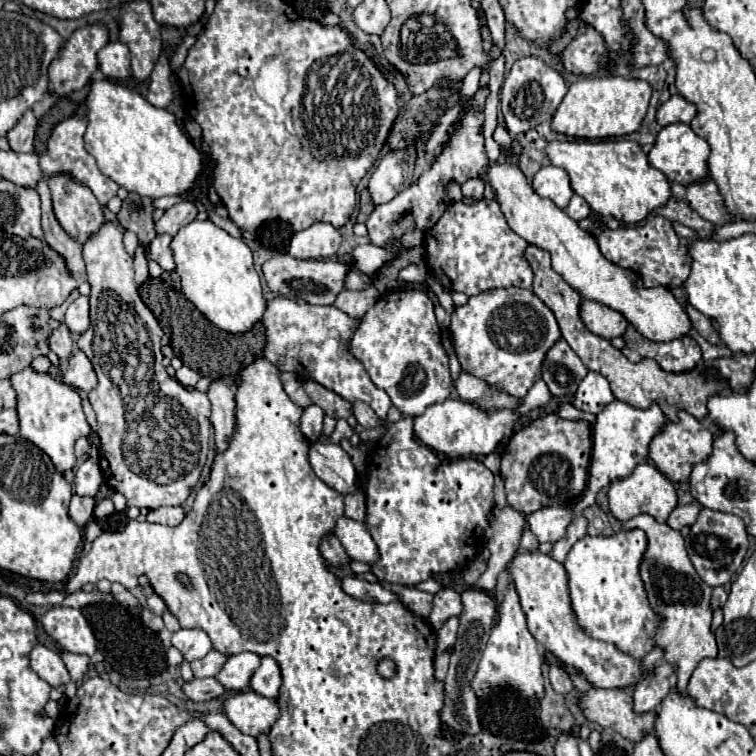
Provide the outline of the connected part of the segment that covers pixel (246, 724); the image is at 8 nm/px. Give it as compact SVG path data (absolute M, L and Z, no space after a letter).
M254 691L250 693L238 693L224 703L226 717L246 735L260 735L268 733L270 727L280 717L280 705L278 699L262 697Z

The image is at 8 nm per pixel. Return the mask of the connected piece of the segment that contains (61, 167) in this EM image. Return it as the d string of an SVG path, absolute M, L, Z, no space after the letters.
M70 117L66 121L58 123L48 139L48 151L40 157L40 169L48 175L56 175L62 171L70 173L76 181L80 181L82 185L88 185L92 189L92 193L96 195L100 205L106 205L116 195L118 183L112 181L110 177L104 177L96 165L96 159L84 149L84 139L82 139L84 131L86 131L86 119L82 119L82 117Z

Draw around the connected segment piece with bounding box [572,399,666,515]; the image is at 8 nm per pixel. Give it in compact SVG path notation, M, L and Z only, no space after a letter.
M614 399L610 405L606 405L604 411L598 413L594 429L592 429L594 449L592 449L592 461L590 461L588 487L586 487L580 503L572 508L572 513L578 515L582 509L592 505L596 499L596 493L602 487L608 487L616 479L630 477L634 467L648 457L648 445L664 429L664 423L666 423L666 417L658 405L652 405L650 409L636 409L618 399Z

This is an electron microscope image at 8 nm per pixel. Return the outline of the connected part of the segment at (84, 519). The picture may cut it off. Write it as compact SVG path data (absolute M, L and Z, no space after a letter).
M72 495L72 501L70 501L70 517L76 525L84 527L90 519L92 519L92 511L94 511L94 505L96 501L92 497L80 497L80 495Z

